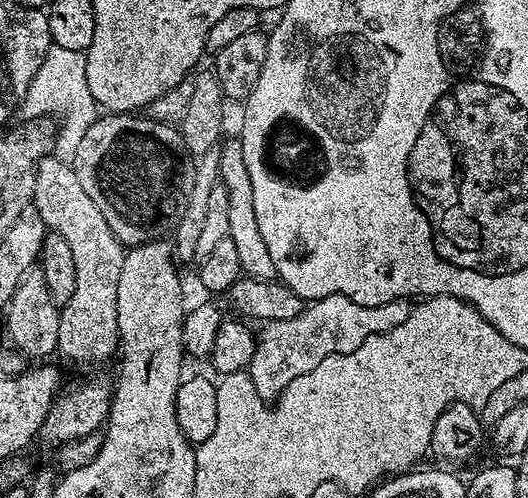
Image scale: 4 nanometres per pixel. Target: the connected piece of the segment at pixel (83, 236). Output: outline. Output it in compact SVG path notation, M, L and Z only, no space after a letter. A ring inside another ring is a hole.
M57 155L46 157L38 165L32 207L49 232L64 235L76 263L76 288L72 291L72 299L61 306L58 315L60 335L57 352L78 365L98 365L113 353L115 356L120 349L116 287L120 287L126 249L120 239L112 235L112 227L108 227L108 219L104 219L100 207L96 207L84 192L84 187L80 187L73 164L61 161Z

